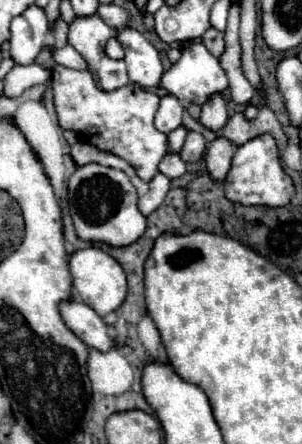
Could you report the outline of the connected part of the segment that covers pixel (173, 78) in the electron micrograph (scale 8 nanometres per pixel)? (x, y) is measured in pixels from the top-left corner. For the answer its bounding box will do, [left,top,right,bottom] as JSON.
[160,44,228,104]

